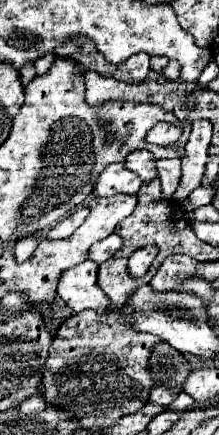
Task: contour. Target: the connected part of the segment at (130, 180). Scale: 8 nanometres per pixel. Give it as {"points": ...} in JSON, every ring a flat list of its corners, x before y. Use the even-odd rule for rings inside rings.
{"points":[[110,164,94,184,96,196,114,196,114,194,136,194,142,186,142,178,124,168,124,164]]}

